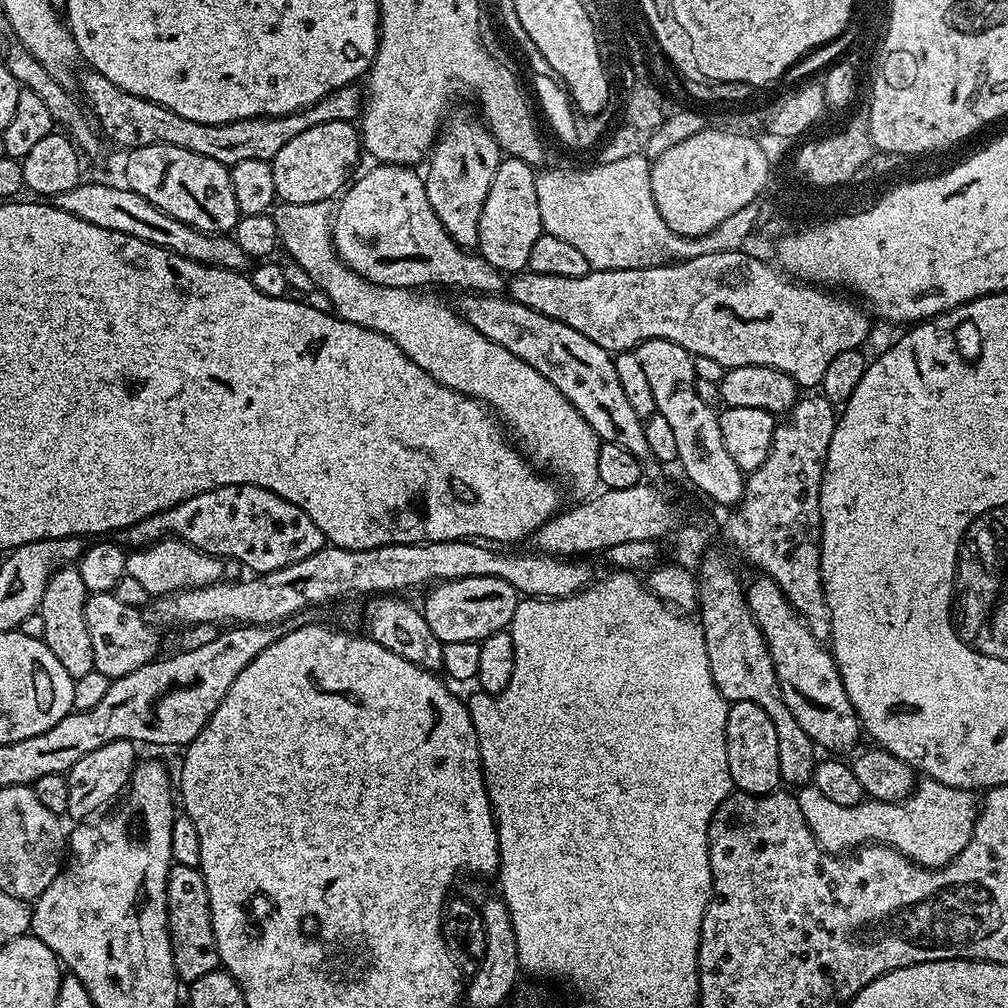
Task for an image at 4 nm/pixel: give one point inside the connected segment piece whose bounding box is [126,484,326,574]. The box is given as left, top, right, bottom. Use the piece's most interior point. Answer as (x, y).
(250, 524)

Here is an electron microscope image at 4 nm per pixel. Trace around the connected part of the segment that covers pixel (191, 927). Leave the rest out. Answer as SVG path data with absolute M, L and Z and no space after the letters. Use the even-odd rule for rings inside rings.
M173 863L168 869L168 933L174 954L176 975L181 981L191 982L221 967L218 946L214 942L214 930L210 918L210 898L204 876L199 868Z

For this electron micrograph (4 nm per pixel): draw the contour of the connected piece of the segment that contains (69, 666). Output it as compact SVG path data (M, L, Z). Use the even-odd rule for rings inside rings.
M65 566L53 571L38 609L45 626L45 634L42 637L44 644L50 654L58 658L62 670L66 670L66 674L70 674L73 681L82 678L84 674L90 674L94 669L94 646L90 646L90 630L86 626L84 613L89 595L86 582L82 582L79 567Z

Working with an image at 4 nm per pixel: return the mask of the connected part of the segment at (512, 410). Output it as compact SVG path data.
M329 201L302 202L301 204L280 202L271 209L270 214L274 218L274 226L278 226L280 244L288 251L287 259L297 263L309 275L311 283L317 289L325 292L332 303L331 311L335 315L339 316L341 320L354 322L358 326L369 328L390 338L404 351L406 358L410 358L419 368L426 370L439 384L453 388L462 396L470 396L474 400L484 402L487 401L487 396L495 394L496 388L500 388L500 396L504 399L502 420L510 432L510 427L512 427L511 435L514 440L514 435L516 435L515 443L518 445L519 451L537 469L549 468L550 471L565 476L576 498L588 498L597 491L600 484L598 454L602 441L594 434L592 427L578 415L575 406L555 386L546 382L546 378L542 378L542 374L538 374L538 370L534 370L502 346L498 346L487 340L482 334L478 334L478 330L466 323L455 307L447 308L438 297L428 293L431 291L381 286L381 284L363 280L358 273L350 270L350 266L341 262L340 255L336 252L332 241L334 208Z

